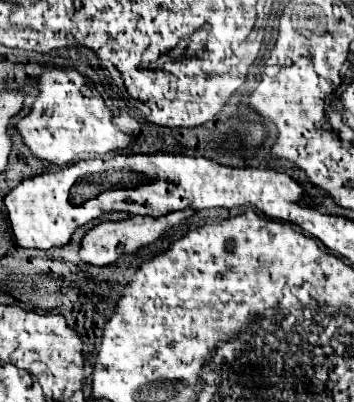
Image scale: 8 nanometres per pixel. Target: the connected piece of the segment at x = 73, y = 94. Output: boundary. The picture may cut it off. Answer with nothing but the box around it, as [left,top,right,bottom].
[17,67,133,167]

